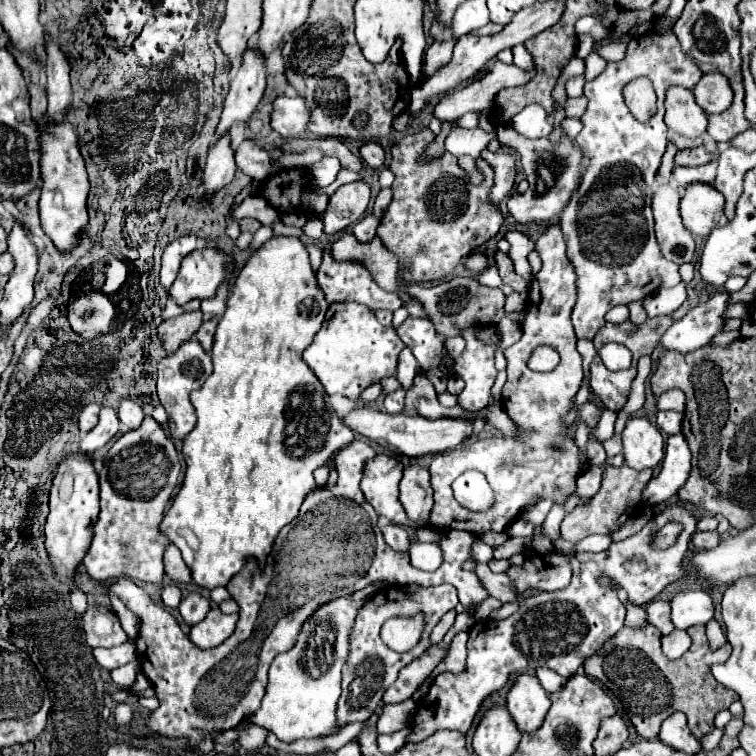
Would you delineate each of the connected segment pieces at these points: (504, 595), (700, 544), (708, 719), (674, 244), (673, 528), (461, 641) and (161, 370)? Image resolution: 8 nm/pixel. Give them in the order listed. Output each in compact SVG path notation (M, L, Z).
M478 564L474 570L480 578L480 582L484 584L484 588L490 592L490 596L502 600L502 602L522 602L524 598L532 598L536 594L540 594L542 590L536 588L528 588L518 592L514 582L508 578L508 574L494 574L488 564Z
M696 532L692 536L692 543L696 550L711 549L717 546L720 542L720 536L715 532Z
M624 626L616 636L604 642L592 658L584 662L584 672L590 678L600 680L614 696L622 698L630 722L644 738L658 738L662 720L674 710L682 710L688 718L692 734L702 738L714 728L714 714L738 700L738 694L726 686L720 686L710 672L712 664L724 664L730 658L730 644L712 650L704 626L692 626L688 634L692 636L690 650L678 660L668 660L660 650L660 632L654 626Z
M660 186L652 198L652 212L656 220L656 240L664 258L684 264L694 260L696 242L694 236L684 228L678 212L680 194L672 186Z
M668 522L666 526L662 526L656 536L652 538L652 548L658 548L658 550L666 550L670 546L676 544L676 538L680 536L680 522Z
M461 631L455 635L450 644L448 654L446 655L444 660L442 660L442 662L440 662L438 666L436 666L436 668L433 670L431 674L433 678L445 671L450 671L454 674L460 674L464 671L465 660L467 656L467 640L467 631Z
M194 338L190 342L184 342L184 346L180 346L180 350L168 354L158 364L158 390L156 392L158 392L160 404L164 406L164 410L168 414L168 426L170 426L170 432L174 438L182 440L196 426L196 414L194 414L194 406L190 402L190 392L198 390L210 374L212 374L210 354Z

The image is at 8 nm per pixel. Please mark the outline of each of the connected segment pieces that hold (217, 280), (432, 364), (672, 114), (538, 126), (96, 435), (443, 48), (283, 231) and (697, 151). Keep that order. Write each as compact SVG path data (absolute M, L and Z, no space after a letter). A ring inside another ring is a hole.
M194 250L190 252L182 268L170 286L168 294L178 306L184 306L192 298L210 298L216 288L230 276L232 258L220 250Z
M408 316L398 328L396 334L402 342L412 350L418 360L418 366L424 370L438 368L444 356L444 342L436 336L434 324L428 318L412 318Z
M672 86L668 90L666 100L666 126L678 134L696 138L706 132L708 120L706 112L696 104L692 90L684 90L680 86Z
M539 104L526 106L520 114L514 116L510 124L518 134L522 134L529 139L546 137L552 130L552 122L548 114Z
M104 406L100 410L98 424L82 438L80 450L84 450L86 454L90 454L90 452L106 446L116 436L116 432L118 432L118 416L116 416L116 410Z
M450 40L450 42L432 42L432 46L430 46L430 48L426 50L426 54L424 54L422 78L434 76L434 70L438 70L438 66L444 66L444 64L450 62L454 42L456 42L456 40Z
M248 196L233 212L233 217L241 220L245 217L257 219L262 225L271 226L275 236L296 236L303 234L302 229L288 227L281 223L279 212L271 207L261 196Z
M684 148L678 150L674 156L678 166L702 166L712 160L712 156L704 148Z

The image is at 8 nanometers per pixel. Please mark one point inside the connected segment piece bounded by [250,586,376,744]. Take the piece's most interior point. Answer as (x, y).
(299, 703)

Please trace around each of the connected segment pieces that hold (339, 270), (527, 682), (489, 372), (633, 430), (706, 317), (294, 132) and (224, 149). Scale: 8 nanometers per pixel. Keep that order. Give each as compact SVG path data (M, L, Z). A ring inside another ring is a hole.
M330 244L324 246L322 250L322 264L318 268L318 284L322 288L322 292L326 294L326 300L332 304L332 302L348 302L348 300L356 300L356 302L362 302L366 304L368 308L372 310L398 310L402 300L398 298L398 294L390 294L390 292L384 292L372 278L372 272L360 262L360 260L348 260L348 262L336 262L334 256L330 254Z
M518 674L508 692L506 708L522 732L534 732L540 728L550 700L540 682L536 682L536 676Z
M476 328L464 330L466 348L460 358L456 358L454 372L466 382L466 388L458 394L458 406L466 412L480 412L490 404L490 388L496 380L498 370L494 368L496 346L488 346L476 340Z
M630 418L622 432L624 460L634 470L656 468L664 458L664 438L646 418Z
M716 292L710 300L698 304L696 308L692 308L682 320L674 322L662 336L660 344L662 348L668 348L668 350L678 350L678 352L692 352L700 346L706 346L712 342L712 338L724 330L724 324L726 324L726 318L724 318L724 312L728 308L728 292Z
M278 96L272 102L272 120L270 126L282 138L300 138L306 134L306 126L310 120L310 110L306 108L304 98L294 96Z
M228 130L228 134L222 134L208 150L208 162L204 168L206 194L210 196L216 190L230 184L234 174L236 174L236 160L234 160L234 148L230 144L230 130Z

